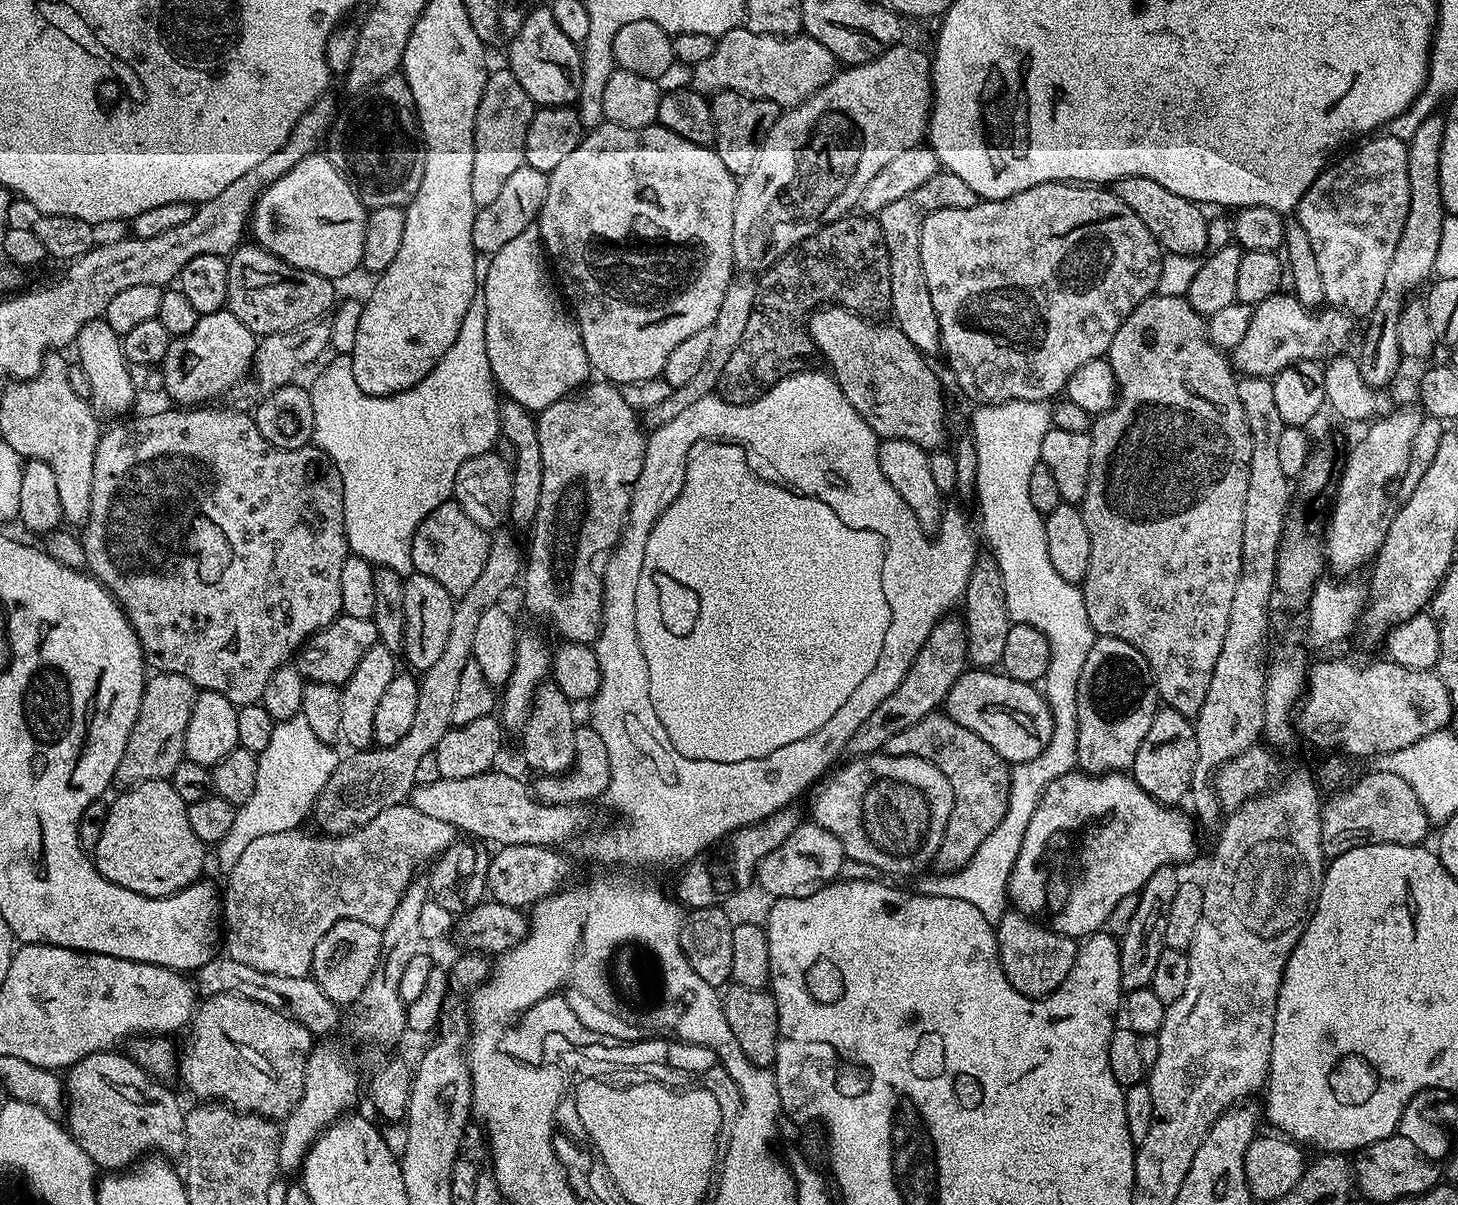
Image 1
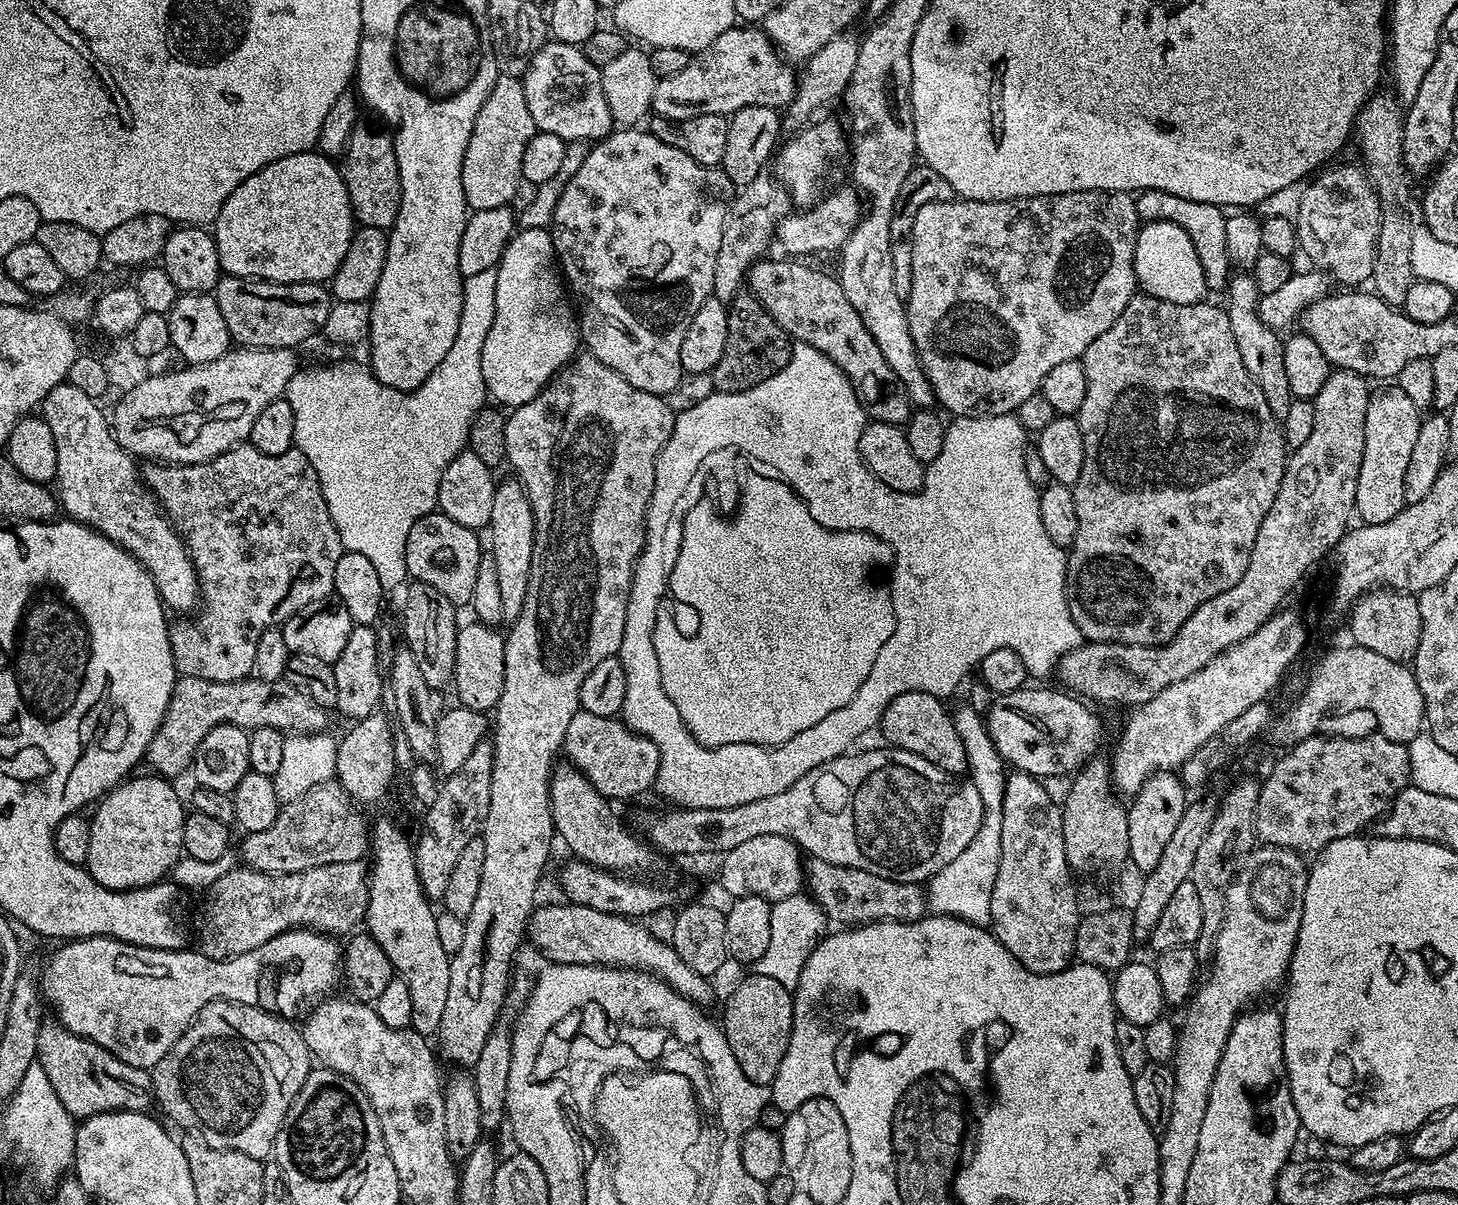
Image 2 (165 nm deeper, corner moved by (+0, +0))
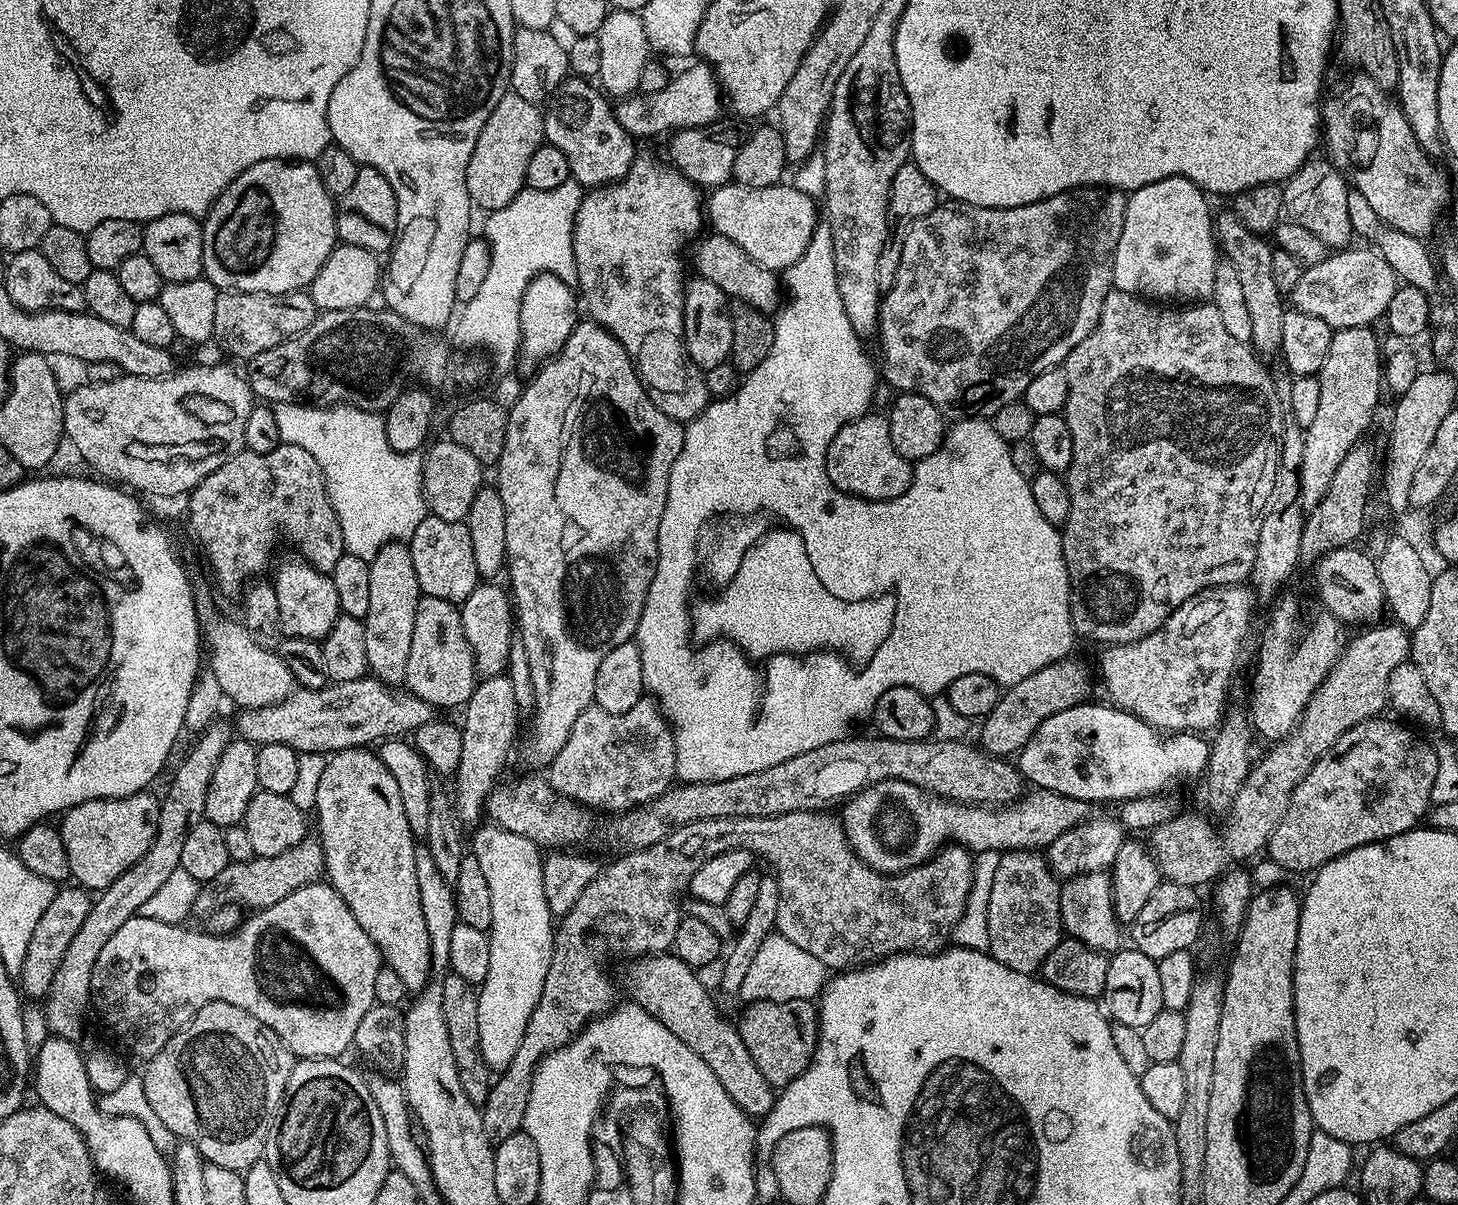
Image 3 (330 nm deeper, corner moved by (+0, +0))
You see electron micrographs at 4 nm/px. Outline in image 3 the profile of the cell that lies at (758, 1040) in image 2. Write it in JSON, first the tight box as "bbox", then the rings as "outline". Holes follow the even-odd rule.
{"bbox":[738,1000,817,1090],"outline":[[[753,1000],[747,1007],[738,1019],[740,1037],[742,1042],[746,1042],[746,1050],[750,1050],[750,1058],[754,1058],[754,1066],[758,1066],[762,1078],[766,1078],[773,1089],[779,1090],[794,1082],[794,1078],[808,1068],[812,1055],[816,1053],[817,1005],[811,1000]]]}

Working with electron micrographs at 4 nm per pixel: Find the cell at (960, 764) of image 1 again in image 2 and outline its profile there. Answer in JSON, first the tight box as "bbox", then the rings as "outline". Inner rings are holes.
{"bbox":[878,692,970,774],"outline":[[[907,692],[898,694],[886,706],[878,725],[878,732],[885,736],[887,743],[893,748],[901,748],[910,754],[918,754],[926,758],[934,766],[938,766],[949,774],[968,772],[970,749],[964,745],[956,724],[950,713],[944,709],[945,701],[934,694],[925,692]]]}

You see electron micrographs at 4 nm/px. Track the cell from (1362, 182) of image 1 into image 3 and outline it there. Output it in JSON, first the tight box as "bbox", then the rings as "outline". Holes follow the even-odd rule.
{"bbox":[1283,158,1354,250],"outline":[[[1324,158],[1316,159],[1309,159],[1308,163],[1302,165],[1293,176],[1288,177],[1283,185],[1284,212],[1287,219],[1298,222],[1298,226],[1306,226],[1310,234],[1322,238],[1322,242],[1330,250],[1343,250],[1354,240],[1349,207],[1346,206],[1350,185],[1335,164]]]}

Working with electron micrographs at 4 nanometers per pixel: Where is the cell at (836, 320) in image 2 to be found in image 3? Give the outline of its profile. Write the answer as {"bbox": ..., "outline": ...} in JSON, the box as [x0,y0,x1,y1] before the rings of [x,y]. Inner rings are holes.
{"bbox":[690,231,782,314],"outline":[[[715,231],[706,236],[695,245],[697,248],[692,260],[690,256],[691,267],[693,264],[697,268],[695,271],[698,275],[714,282],[714,286],[718,286],[733,301],[748,304],[765,314],[775,313],[782,304],[781,277],[766,266],[754,262],[754,258],[750,258],[750,254],[746,254],[746,250],[738,246],[738,242],[730,242],[730,238]]]}

